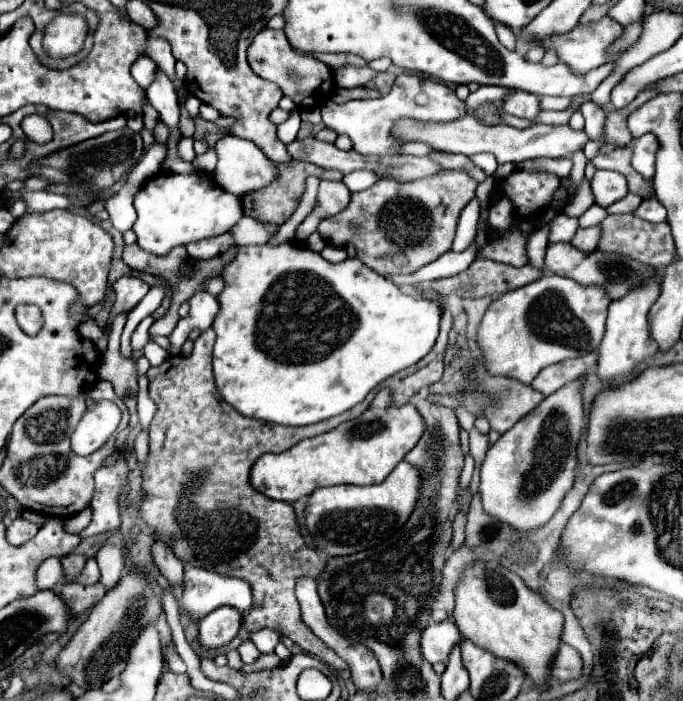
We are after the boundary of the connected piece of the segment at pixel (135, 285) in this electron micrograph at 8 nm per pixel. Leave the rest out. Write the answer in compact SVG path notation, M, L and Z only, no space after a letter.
M121 278L113 284L113 290L117 298L111 310L111 318L119 312L133 310L139 304L139 300L149 292L149 284L145 284L141 278Z

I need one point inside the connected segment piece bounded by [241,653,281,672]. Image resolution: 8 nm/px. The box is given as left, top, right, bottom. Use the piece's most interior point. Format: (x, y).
(266, 661)

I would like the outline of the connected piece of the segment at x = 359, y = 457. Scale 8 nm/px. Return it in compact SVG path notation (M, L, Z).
M383 388L377 392L371 406L359 418L343 422L339 428L325 432L321 436L305 438L299 444L295 444L291 450L285 450L281 454L263 454L251 470L251 484L265 496L273 500L283 500L283 502L295 502L297 498L309 496L315 488L321 488L321 486L379 484L405 458L405 454L413 450L413 446L419 442L419 436L423 432L425 432L425 422L423 422L423 416L417 412L417 408L409 402L403 406L393 404L389 388Z

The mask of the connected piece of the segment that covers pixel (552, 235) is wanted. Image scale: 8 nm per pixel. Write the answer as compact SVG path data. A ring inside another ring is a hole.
M559 212L549 224L549 242L571 242L577 228L577 218L569 218L563 212Z

